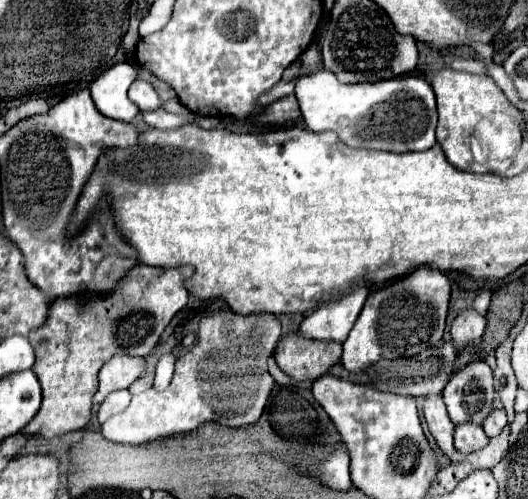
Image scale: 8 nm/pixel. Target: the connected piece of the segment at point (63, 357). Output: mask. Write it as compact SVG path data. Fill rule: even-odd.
M138 264L124 276L126 282L138 280L138 292L126 294L126 298L122 294L124 280L106 296L86 290L56 298L44 326L28 336L36 352L32 370L42 386L42 406L24 432L56 438L84 428L90 422L92 396L96 394L98 372L104 362L116 354L146 356L152 352L172 316L188 302L184 280L192 276L192 270L192 266L162 270Z

